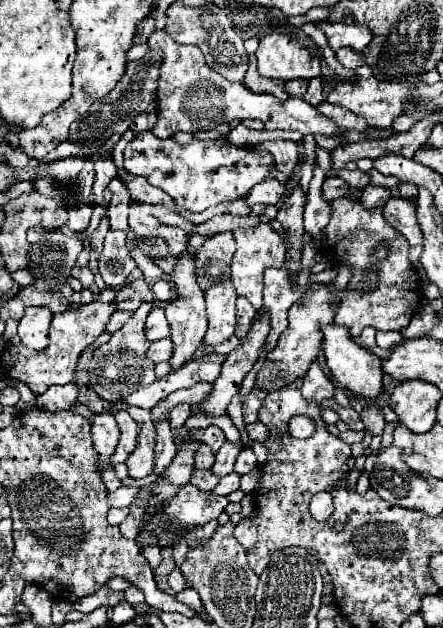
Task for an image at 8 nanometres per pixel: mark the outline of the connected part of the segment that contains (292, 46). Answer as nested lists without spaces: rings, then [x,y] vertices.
[[[267,34],[259,40],[255,52],[259,74],[267,78],[293,80],[293,78],[315,78],[321,74],[321,60],[311,56],[289,34]]]

